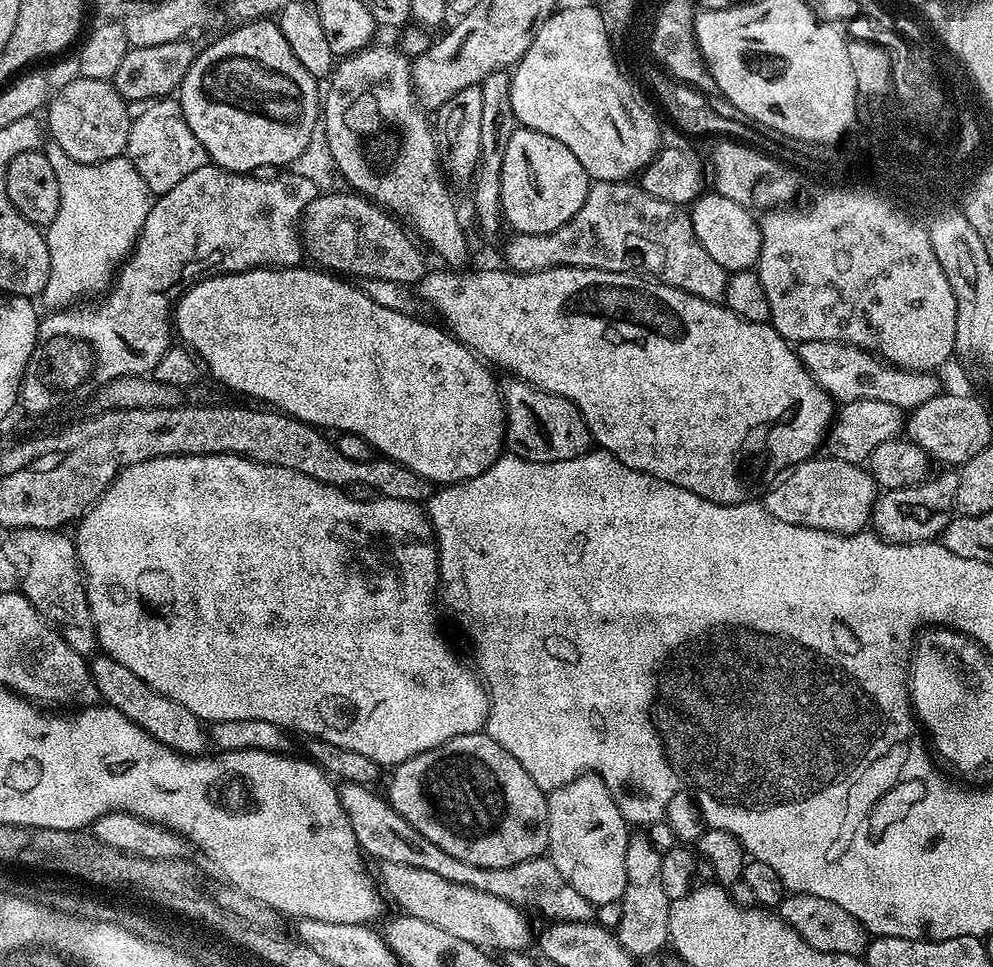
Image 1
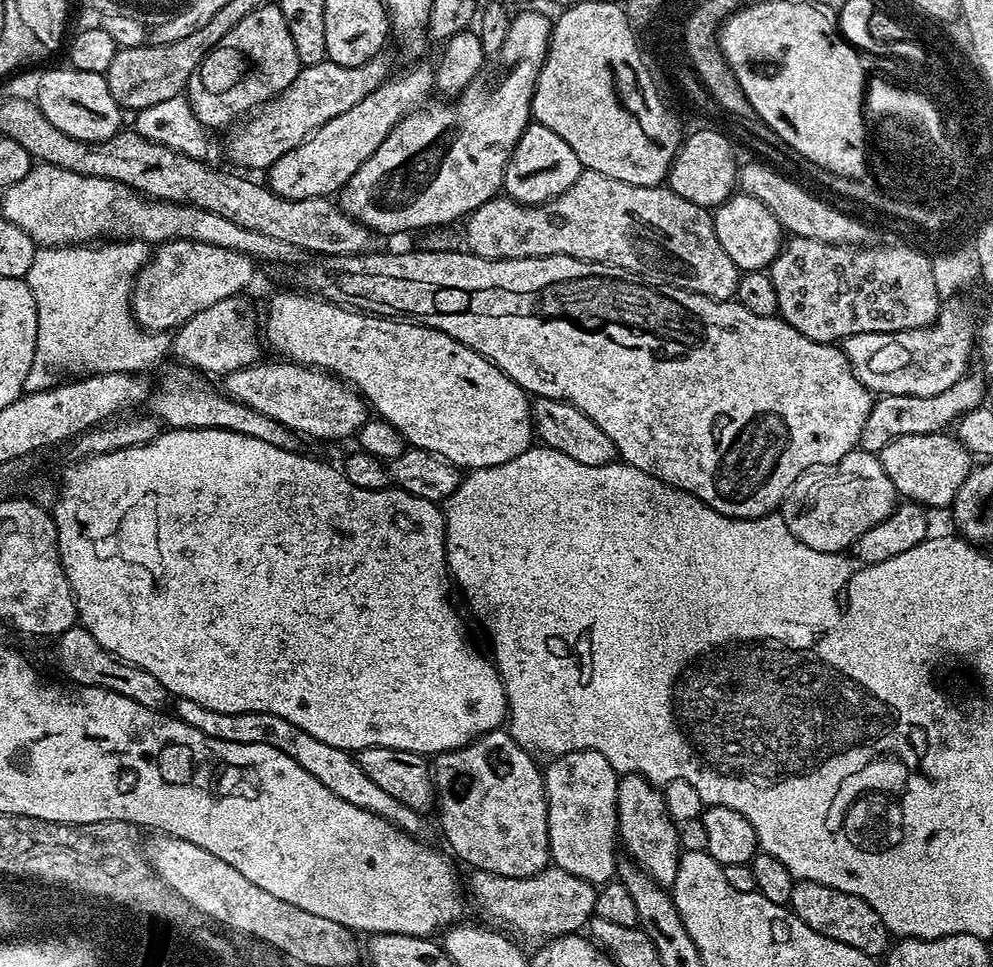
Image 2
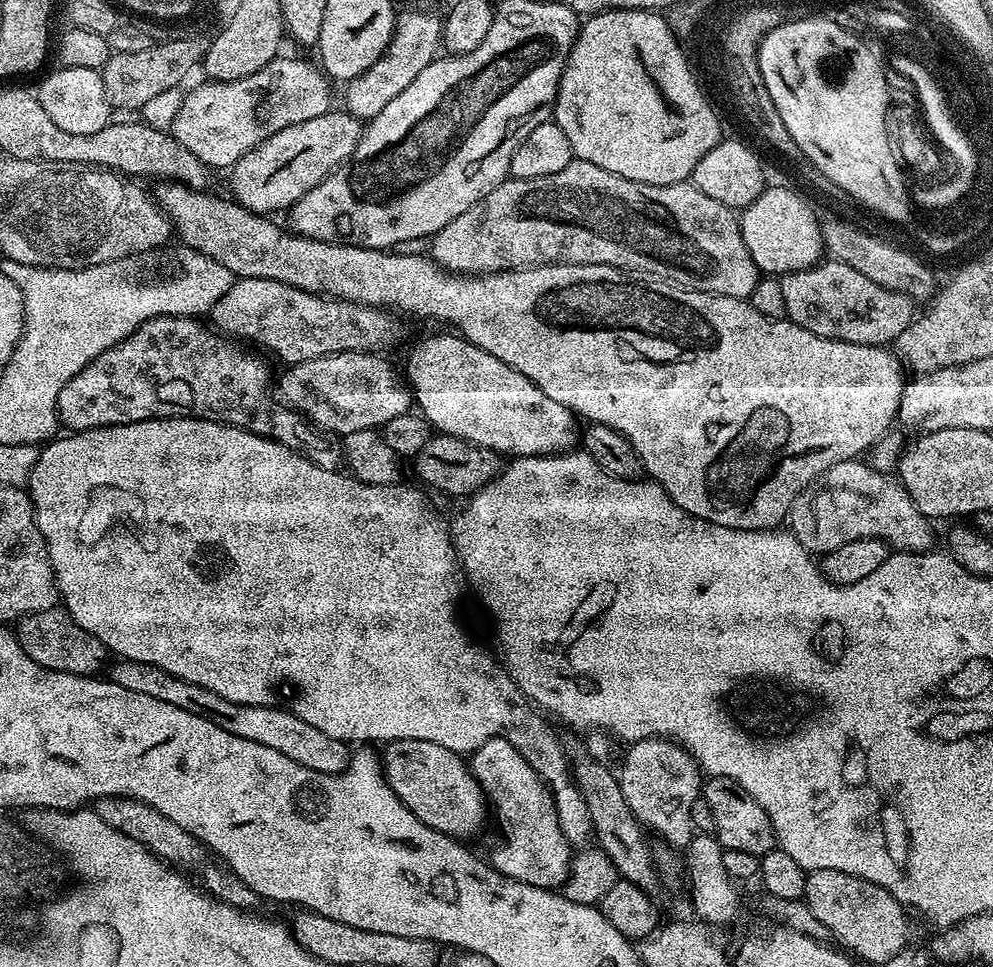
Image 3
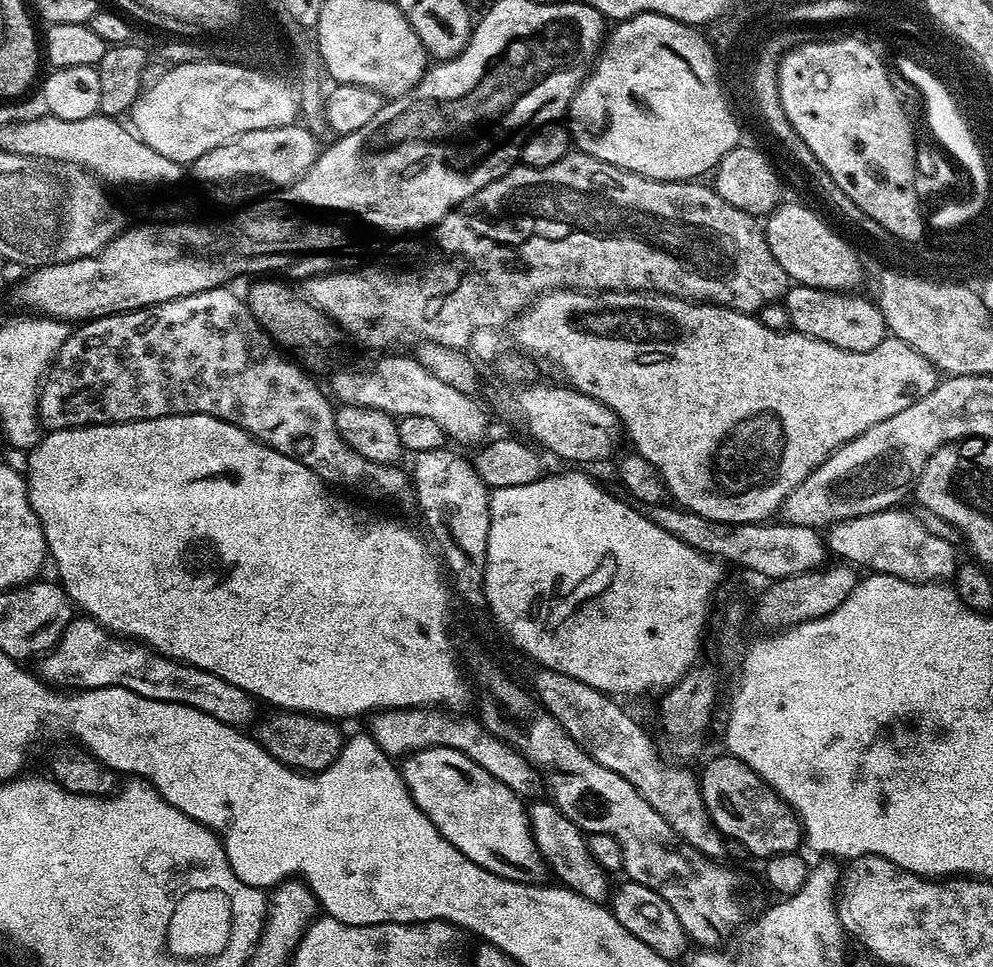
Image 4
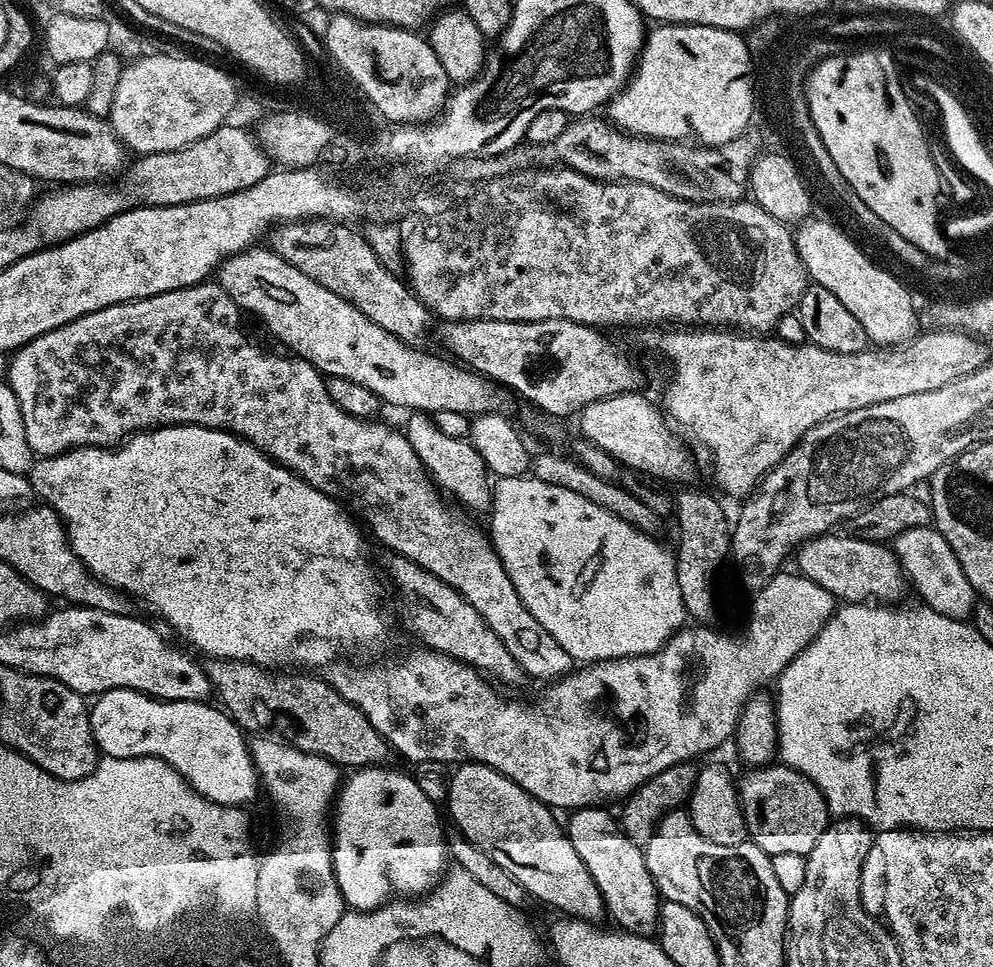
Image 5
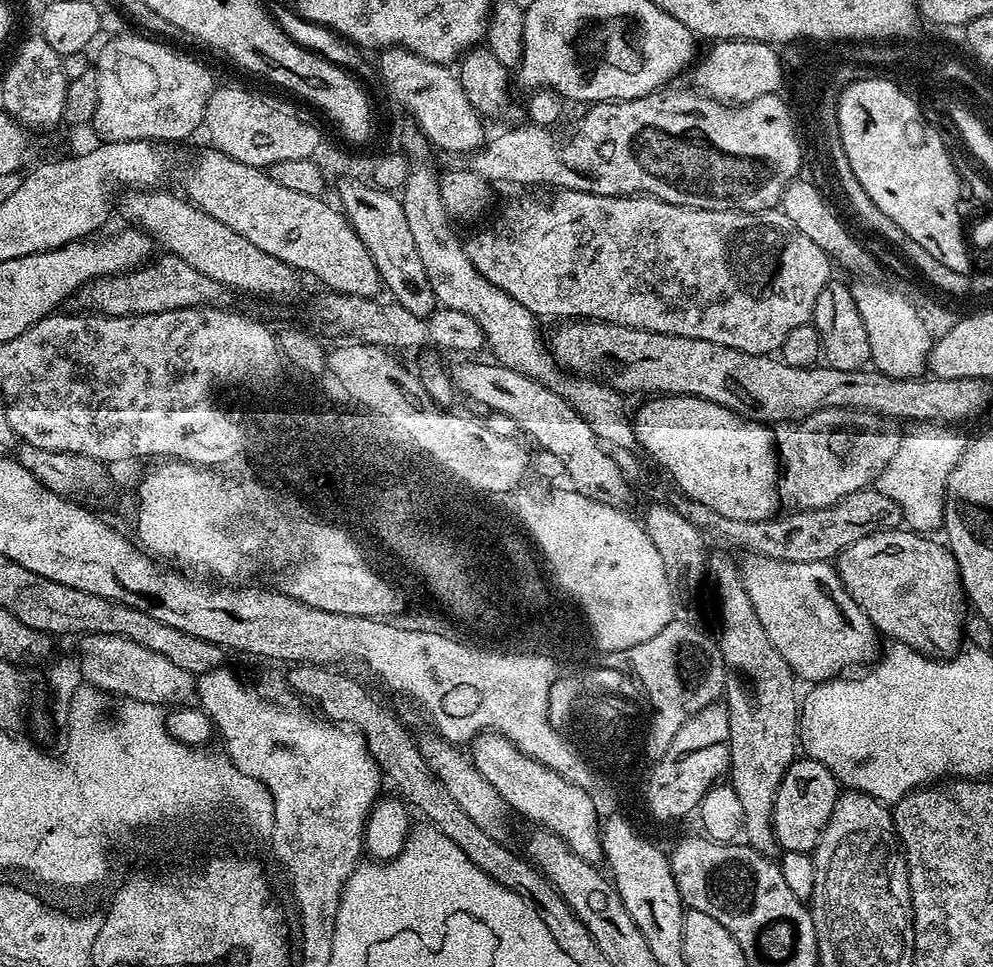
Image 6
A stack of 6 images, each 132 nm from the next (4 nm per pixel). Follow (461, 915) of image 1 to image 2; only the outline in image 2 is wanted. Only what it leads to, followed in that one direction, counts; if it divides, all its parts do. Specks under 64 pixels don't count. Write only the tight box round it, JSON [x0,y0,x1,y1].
[468,865,597,944]

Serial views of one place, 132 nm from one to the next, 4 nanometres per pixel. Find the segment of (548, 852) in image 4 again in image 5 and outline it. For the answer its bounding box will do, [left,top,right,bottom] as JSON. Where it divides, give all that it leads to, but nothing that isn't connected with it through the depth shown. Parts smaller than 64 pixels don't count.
[566,806,662,937]

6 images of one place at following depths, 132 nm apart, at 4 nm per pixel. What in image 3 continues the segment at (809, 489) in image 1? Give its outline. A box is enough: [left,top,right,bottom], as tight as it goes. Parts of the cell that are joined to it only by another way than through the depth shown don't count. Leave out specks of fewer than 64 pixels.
[790,460,933,554]

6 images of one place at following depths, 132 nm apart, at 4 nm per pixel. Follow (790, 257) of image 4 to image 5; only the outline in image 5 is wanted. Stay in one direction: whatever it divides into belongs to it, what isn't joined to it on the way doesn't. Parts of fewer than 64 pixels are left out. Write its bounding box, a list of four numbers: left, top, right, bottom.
[795,218,916,346]

